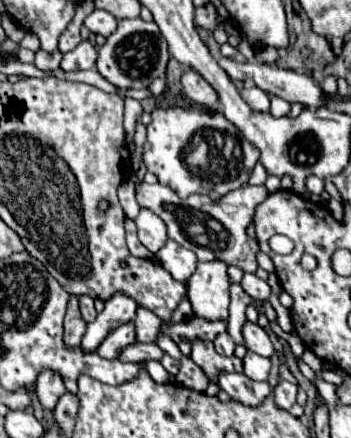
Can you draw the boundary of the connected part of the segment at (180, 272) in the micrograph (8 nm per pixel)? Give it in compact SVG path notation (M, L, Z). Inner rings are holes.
M171 240L155 254L155 260L181 284L187 284L197 270L197 256Z

